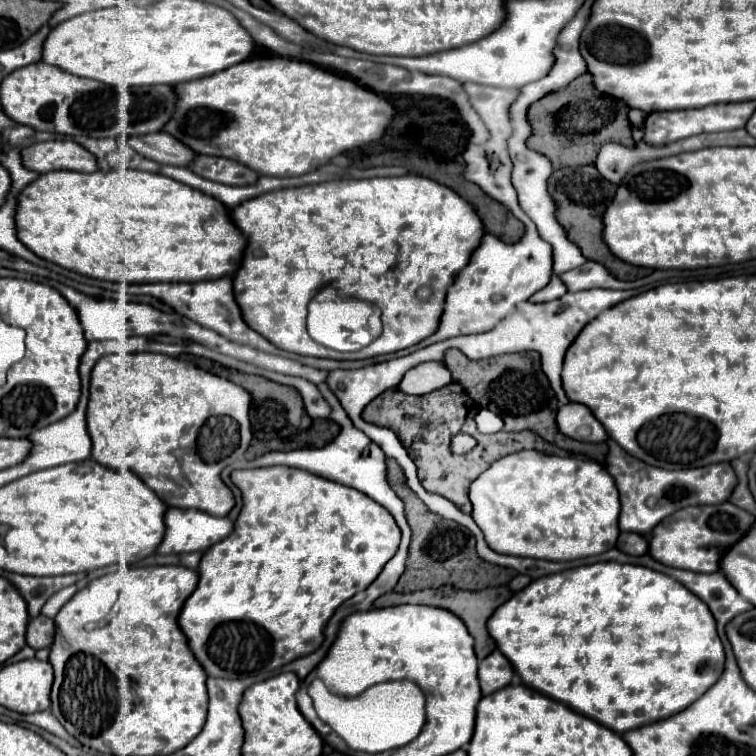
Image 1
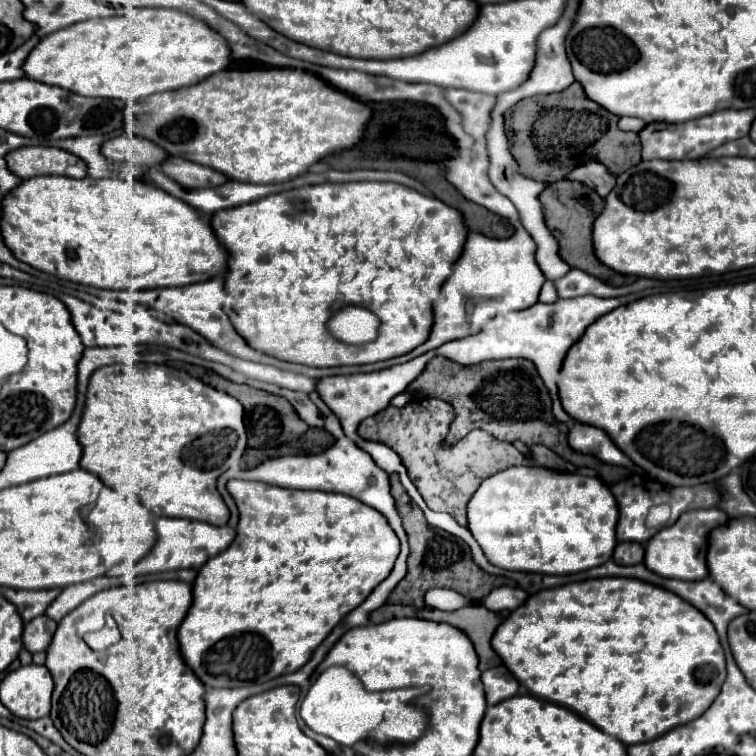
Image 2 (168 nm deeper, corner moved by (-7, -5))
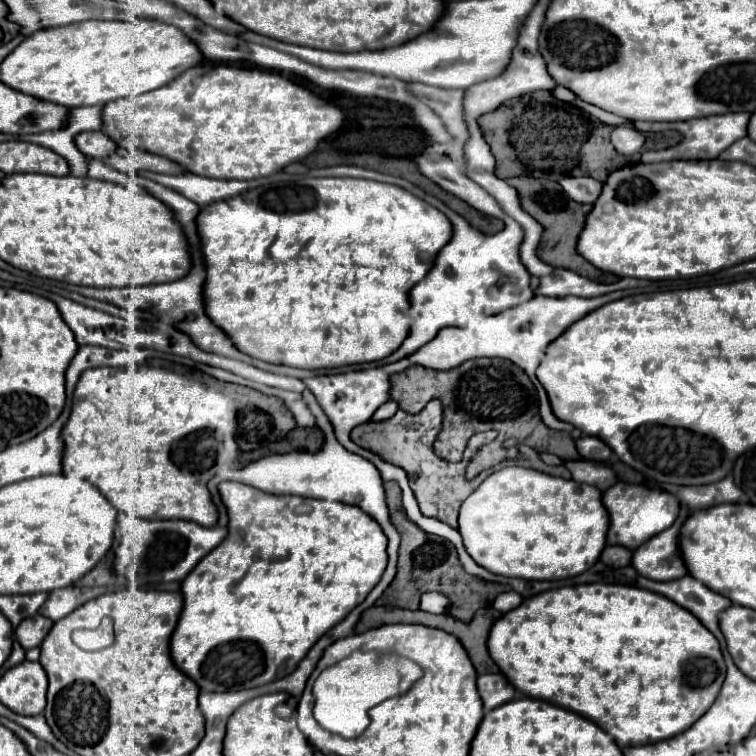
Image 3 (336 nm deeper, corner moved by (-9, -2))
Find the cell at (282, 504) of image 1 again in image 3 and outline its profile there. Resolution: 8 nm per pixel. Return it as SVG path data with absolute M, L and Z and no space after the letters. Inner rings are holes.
M222 482L220 484L222 500L228 508L230 524L228 524L228 538L222 542L222 546L214 548L198 566L184 578L182 582L182 594L184 594L184 610L180 614L178 626L172 634L172 658L174 664L192 678L202 692L230 692L230 690L244 690L244 688L256 688L262 684L268 684L276 678L284 678L292 674L298 666L298 662L308 654L308 650L318 642L320 636L324 636L332 626L342 622L350 610L354 610L358 604L364 602L364 598L370 594L370 590L376 586L376 582L382 578L386 564L388 564L388 538L382 532L380 524L352 504L342 502L330 502L330 500L314 500L314 498L302 498L302 496L276 496L262 492L258 488L252 488L242 482Z

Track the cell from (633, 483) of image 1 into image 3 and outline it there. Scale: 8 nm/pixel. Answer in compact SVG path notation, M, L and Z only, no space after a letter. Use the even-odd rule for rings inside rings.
M616 482L604 492L604 506L610 512L608 544L620 544L630 550L636 550L658 532L670 528L678 518L678 498L670 492L646 488L644 484Z

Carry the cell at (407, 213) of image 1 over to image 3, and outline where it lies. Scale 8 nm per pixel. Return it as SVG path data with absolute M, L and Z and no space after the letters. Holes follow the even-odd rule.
M302 178L284 186L262 186L240 194L238 198L228 198L226 202L214 202L214 206L204 206L198 214L198 230L202 238L202 252L206 260L206 284L204 300L206 314L232 338L232 342L254 358L262 358L274 364L286 364L294 368L338 368L348 364L374 362L396 352L410 334L410 290L430 272L434 260L442 246L452 238L450 220L434 206L414 196L412 192L382 184L376 180L362 178Z

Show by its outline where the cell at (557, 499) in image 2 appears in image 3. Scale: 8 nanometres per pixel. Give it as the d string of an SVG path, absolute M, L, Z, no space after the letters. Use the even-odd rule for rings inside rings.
M508 466L490 474L462 502L458 524L468 554L486 570L510 578L564 580L600 560L610 516L596 486Z

